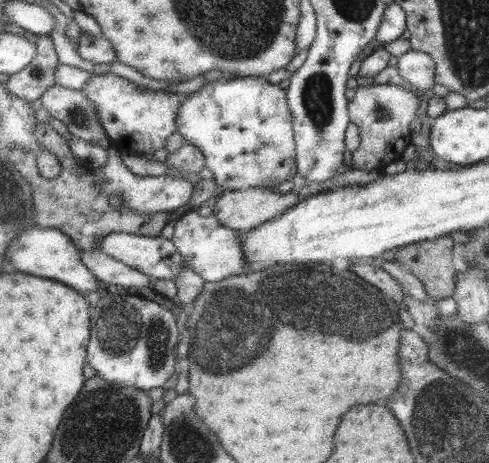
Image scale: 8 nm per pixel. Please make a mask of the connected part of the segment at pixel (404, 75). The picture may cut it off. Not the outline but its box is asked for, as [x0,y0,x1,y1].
[395,50,435,92]

